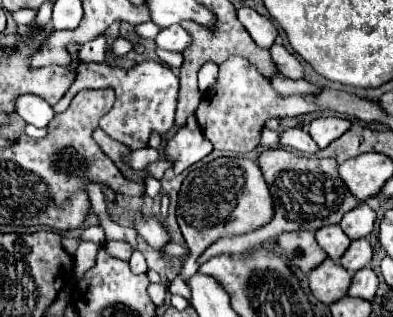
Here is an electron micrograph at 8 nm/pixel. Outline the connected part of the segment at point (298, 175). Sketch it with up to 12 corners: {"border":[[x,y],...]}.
{"border":[[267,149],[257,163],[275,201],[265,227],[215,241],[243,253],[299,229],[339,223],[359,205],[333,159]]}

